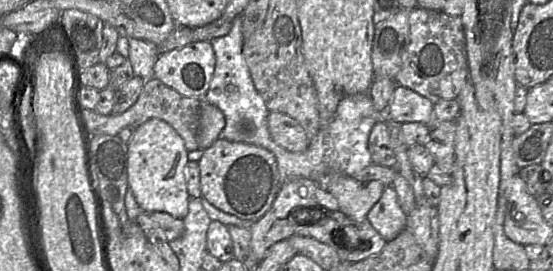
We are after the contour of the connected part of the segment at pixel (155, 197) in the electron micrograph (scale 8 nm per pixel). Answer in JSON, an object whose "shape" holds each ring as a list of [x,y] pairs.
{"shape":[[[152,118],[138,126],[127,143],[128,186],[143,212],[166,212],[177,219],[188,214],[185,167],[188,151],[181,136],[167,122]]]}

